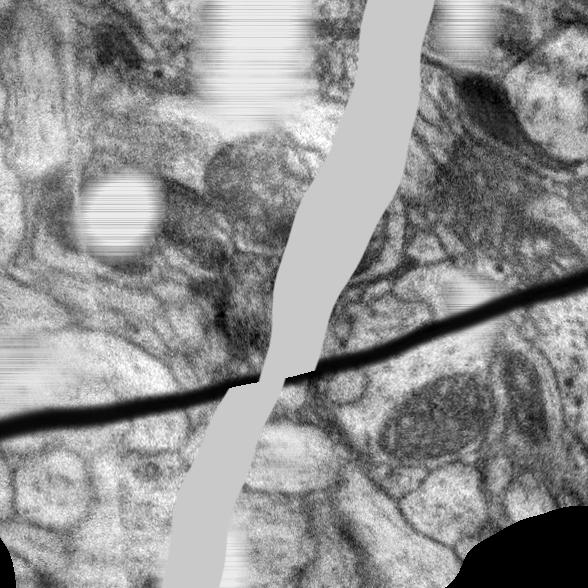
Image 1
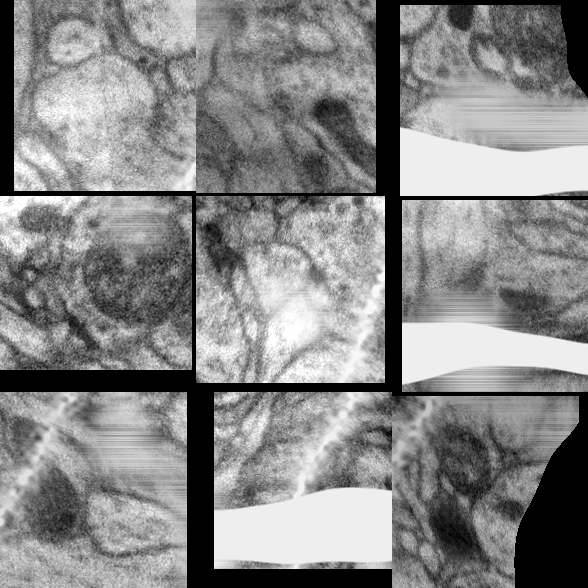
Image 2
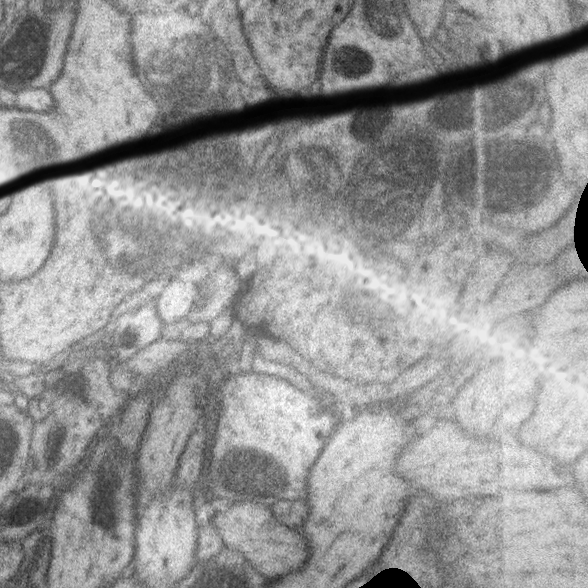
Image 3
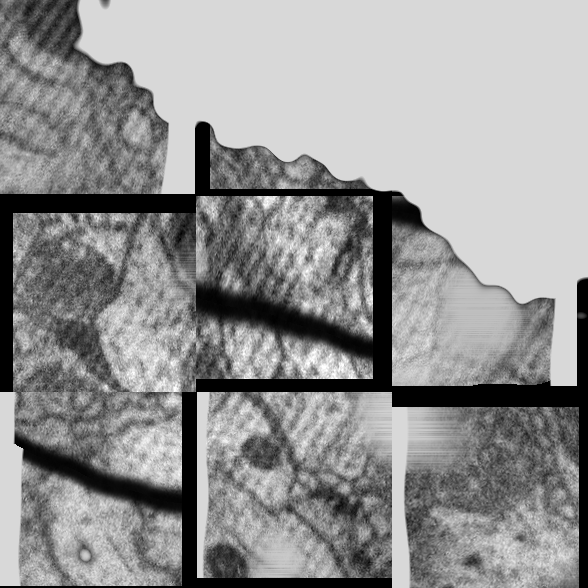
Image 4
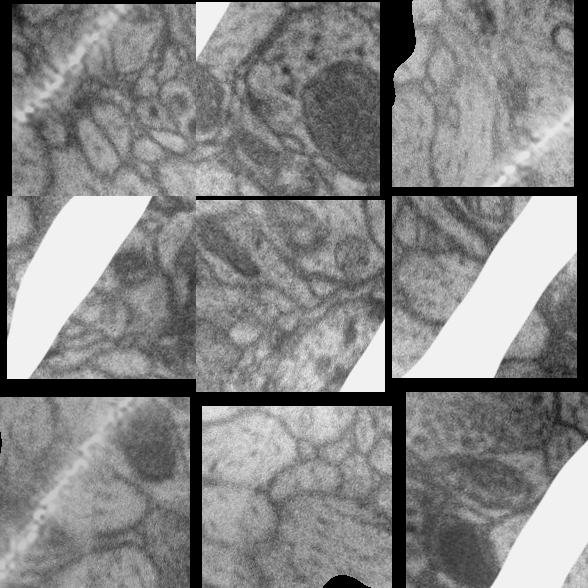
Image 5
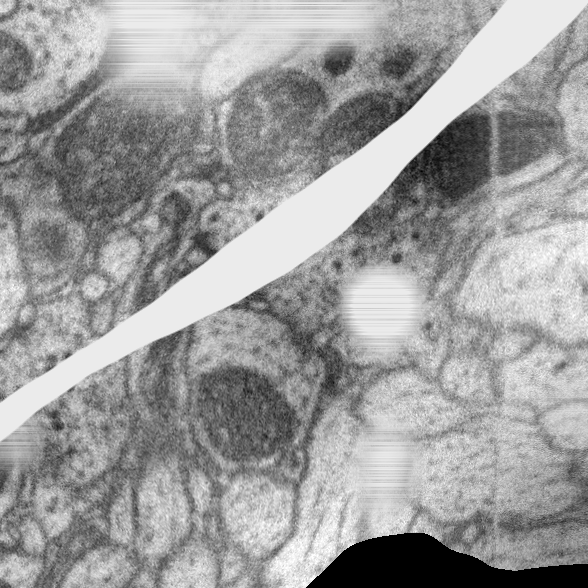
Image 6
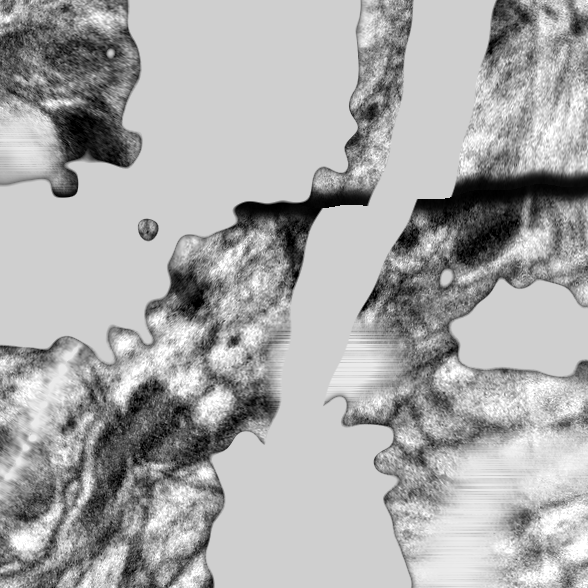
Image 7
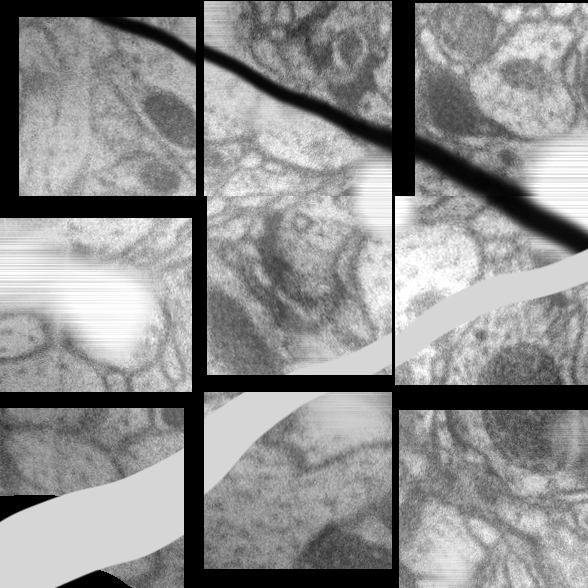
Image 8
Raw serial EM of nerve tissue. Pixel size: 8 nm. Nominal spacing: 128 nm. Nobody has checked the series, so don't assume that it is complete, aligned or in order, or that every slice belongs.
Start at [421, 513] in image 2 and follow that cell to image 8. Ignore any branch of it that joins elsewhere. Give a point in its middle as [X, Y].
[383, 74]

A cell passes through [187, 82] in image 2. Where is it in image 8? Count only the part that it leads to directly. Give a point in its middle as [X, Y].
[148, 385]

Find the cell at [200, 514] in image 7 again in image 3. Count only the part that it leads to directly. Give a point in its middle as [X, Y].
[274, 549]

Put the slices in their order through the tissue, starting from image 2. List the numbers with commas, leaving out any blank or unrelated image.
2, 8, 5, 7, 1, 6, 4, 3

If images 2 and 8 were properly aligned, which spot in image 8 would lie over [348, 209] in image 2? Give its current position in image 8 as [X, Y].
[336, 34]

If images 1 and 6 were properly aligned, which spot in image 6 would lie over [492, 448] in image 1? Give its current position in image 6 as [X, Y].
[195, 471]

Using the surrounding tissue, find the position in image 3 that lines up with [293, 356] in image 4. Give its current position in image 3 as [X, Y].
[110, 577]

